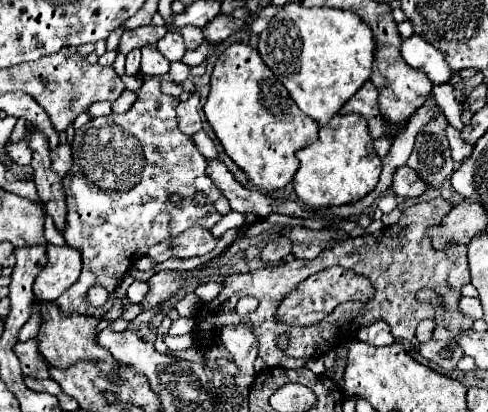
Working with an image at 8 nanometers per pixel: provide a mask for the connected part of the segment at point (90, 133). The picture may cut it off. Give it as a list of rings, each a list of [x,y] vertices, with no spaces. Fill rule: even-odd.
[[[153,77],[143,81],[137,95],[139,97],[131,111],[123,115],[95,117],[75,131],[75,139],[71,143],[71,167],[81,167],[81,163],[85,163],[85,151],[109,151],[109,147],[117,147],[117,143],[137,143],[137,151],[141,151],[141,171],[137,171],[137,175],[133,175],[133,183],[125,183],[125,187],[97,187],[97,183],[89,183],[85,175],[73,175],[71,169],[65,173],[63,187],[69,205],[63,235],[71,247],[81,251],[83,271],[77,283],[73,283],[73,287],[57,299],[63,313],[75,311],[89,315],[89,311],[97,309],[99,315],[107,313],[115,303],[115,287],[123,275],[127,275],[127,271],[149,251],[149,247],[165,241],[167,237],[175,237],[193,225],[209,227],[221,219],[221,213],[215,209],[215,201],[221,197],[221,191],[205,175],[207,161],[197,151],[193,139],[177,127],[177,97],[163,95],[159,79]],[[199,191],[207,195],[205,205],[197,205],[193,201]],[[173,193],[185,199],[183,207],[169,201]],[[93,285],[101,285],[109,293],[103,307],[87,305],[87,291]]]

